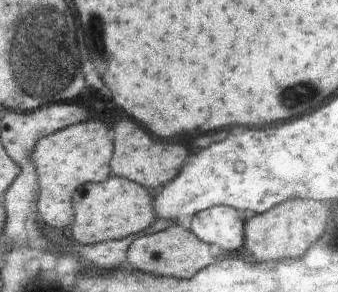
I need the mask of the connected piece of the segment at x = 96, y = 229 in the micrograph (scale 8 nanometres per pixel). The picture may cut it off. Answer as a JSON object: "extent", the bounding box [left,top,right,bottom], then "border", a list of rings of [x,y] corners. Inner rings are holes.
{"extent":[71,176,158,245],"border":[[[114,176],[102,183],[84,183],[72,193],[72,210],[74,212],[74,222],[71,223],[72,237],[79,245],[96,245],[96,243],[107,240],[121,240],[128,235],[142,233],[154,219],[158,219],[154,203],[150,193],[142,187],[142,184],[135,181]]]}

